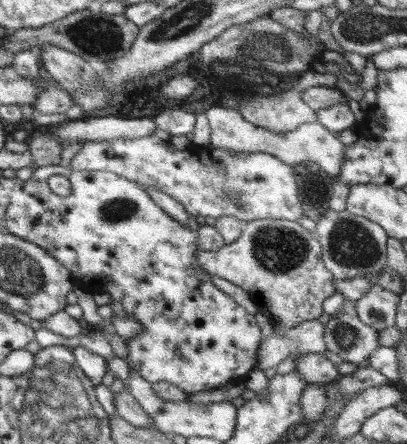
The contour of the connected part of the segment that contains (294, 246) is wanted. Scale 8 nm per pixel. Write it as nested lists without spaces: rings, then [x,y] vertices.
[[[255,219],[241,222],[241,235],[233,243],[225,244],[215,252],[197,250],[196,257],[197,263],[209,275],[218,275],[245,289],[259,306],[259,311],[273,320],[275,332],[283,334],[283,328],[295,327],[303,321],[325,319],[323,301],[336,291],[333,285],[335,277],[321,261],[322,251],[314,233],[297,220]]]

